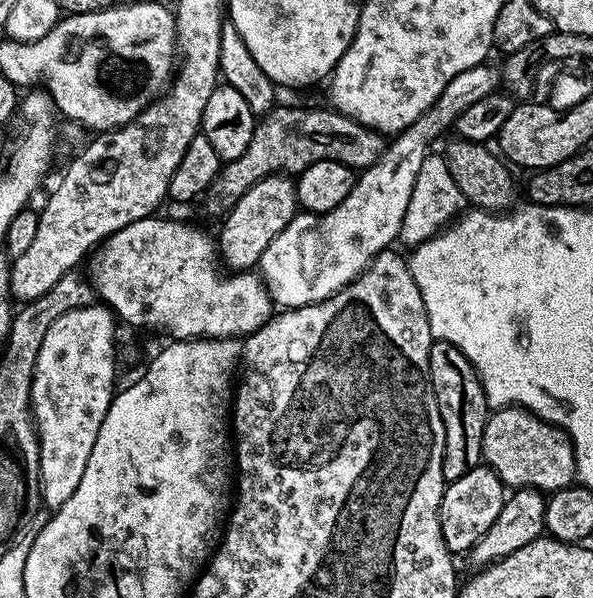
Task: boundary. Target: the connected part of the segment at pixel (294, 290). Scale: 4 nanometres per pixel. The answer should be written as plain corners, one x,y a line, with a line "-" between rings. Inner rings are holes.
490,63
460,71
460,75
440,91
440,99
436,99
420,119
397,134
372,167
357,174
344,203
327,213
295,213
288,227
268,243
268,251
264,251
257,264
271,302
282,309
299,309
328,299
345,285
352,284
374,262
377,253
391,248
399,240
416,177
432,149
430,141
436,140
449,125
451,128
472,103
498,88
498,73

